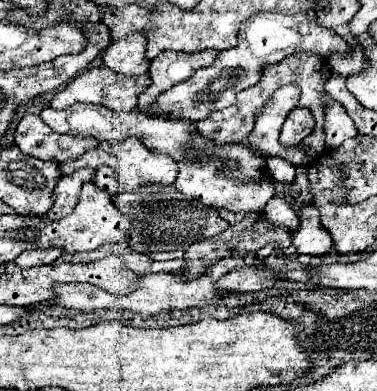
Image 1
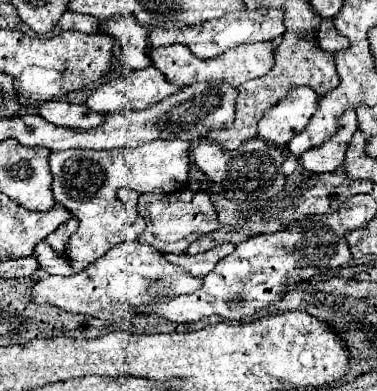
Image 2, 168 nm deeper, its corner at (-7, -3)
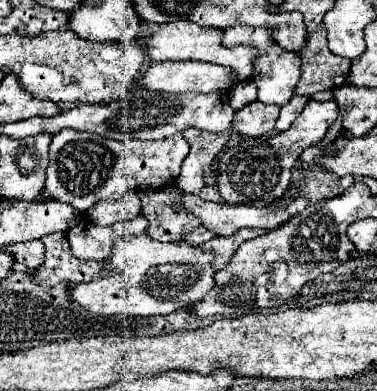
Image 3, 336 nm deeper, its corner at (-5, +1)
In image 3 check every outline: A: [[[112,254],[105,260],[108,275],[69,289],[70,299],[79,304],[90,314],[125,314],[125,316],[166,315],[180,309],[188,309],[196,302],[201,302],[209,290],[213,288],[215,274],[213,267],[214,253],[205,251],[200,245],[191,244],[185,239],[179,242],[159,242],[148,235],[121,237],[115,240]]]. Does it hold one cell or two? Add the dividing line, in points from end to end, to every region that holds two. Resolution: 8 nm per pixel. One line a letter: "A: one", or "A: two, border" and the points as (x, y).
A: one

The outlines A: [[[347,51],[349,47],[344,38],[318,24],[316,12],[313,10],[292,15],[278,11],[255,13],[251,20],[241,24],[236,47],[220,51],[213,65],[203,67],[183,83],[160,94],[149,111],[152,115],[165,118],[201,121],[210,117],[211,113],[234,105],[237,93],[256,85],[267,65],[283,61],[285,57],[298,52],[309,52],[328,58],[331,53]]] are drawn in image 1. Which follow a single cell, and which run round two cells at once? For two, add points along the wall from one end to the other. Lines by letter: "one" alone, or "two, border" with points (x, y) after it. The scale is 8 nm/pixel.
A: one

